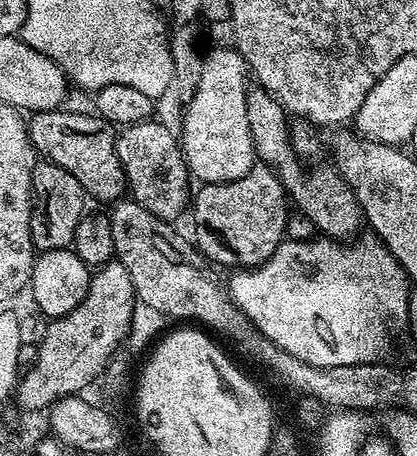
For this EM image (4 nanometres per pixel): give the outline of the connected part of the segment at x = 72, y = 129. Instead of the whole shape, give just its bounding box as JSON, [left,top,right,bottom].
[27,110,127,202]

